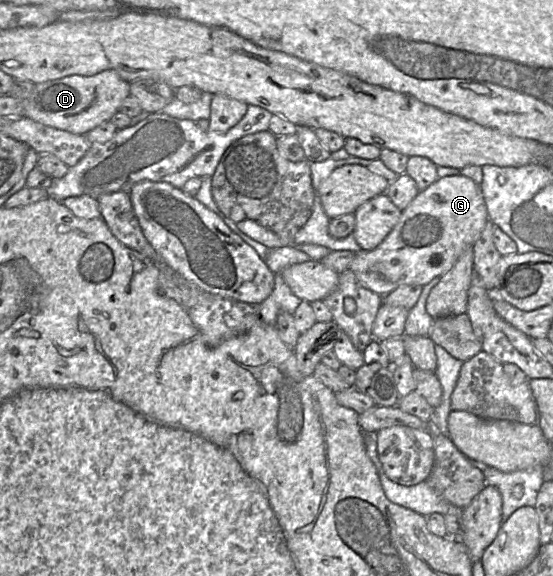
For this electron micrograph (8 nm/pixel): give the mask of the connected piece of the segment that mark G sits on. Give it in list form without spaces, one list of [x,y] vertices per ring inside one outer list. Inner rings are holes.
[[[463,175],[441,178],[418,193],[378,247],[355,253],[350,270],[363,287],[382,297],[402,285],[423,287],[446,274],[466,250],[474,248],[488,221],[480,185]]]

